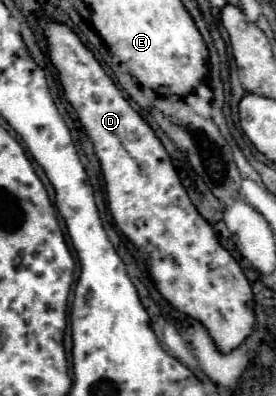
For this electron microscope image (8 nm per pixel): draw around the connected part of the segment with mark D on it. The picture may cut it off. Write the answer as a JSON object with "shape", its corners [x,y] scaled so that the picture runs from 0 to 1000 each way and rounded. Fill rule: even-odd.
{"shape":[[[152,51],[152,76],[232,237],[341,359],[420,571],[536,657],[580,742],[652,788],[725,808],[804,889],[848,884],[920,823],[920,747],[870,667],[790,616],[761,566],[696,520],[587,359],[478,278],[333,131],[232,61]]]}

